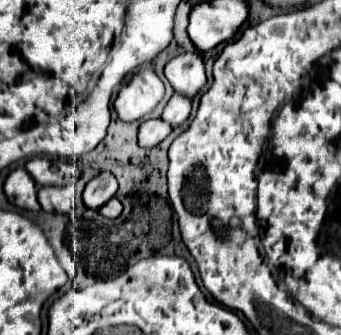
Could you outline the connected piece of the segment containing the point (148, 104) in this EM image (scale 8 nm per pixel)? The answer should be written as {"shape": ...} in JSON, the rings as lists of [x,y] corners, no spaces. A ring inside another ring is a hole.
{"shape":[[[144,66],[132,76],[126,88],[120,88],[118,98],[114,100],[114,108],[120,120],[134,122],[150,114],[158,106],[162,96],[164,82],[150,66]]]}

